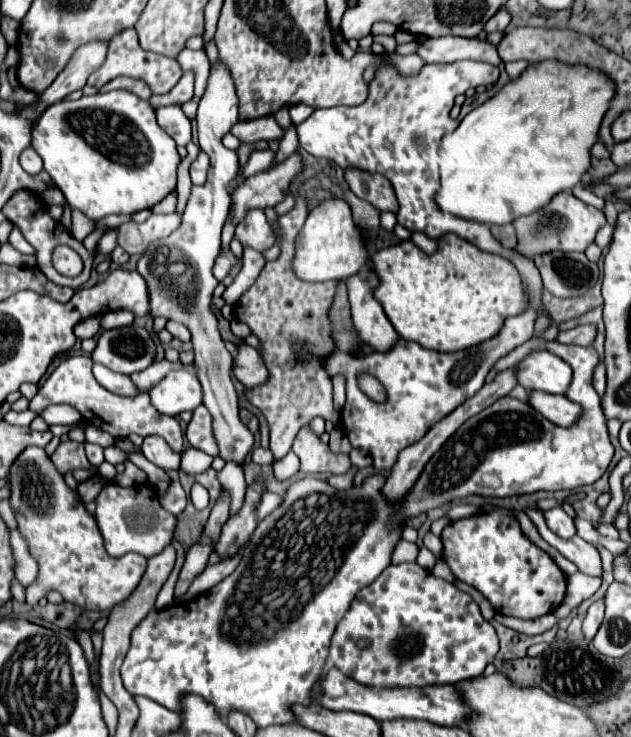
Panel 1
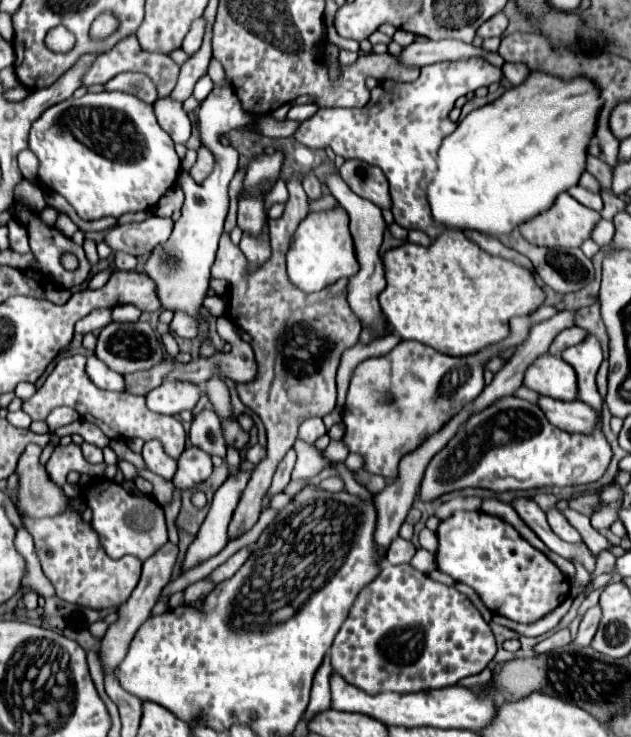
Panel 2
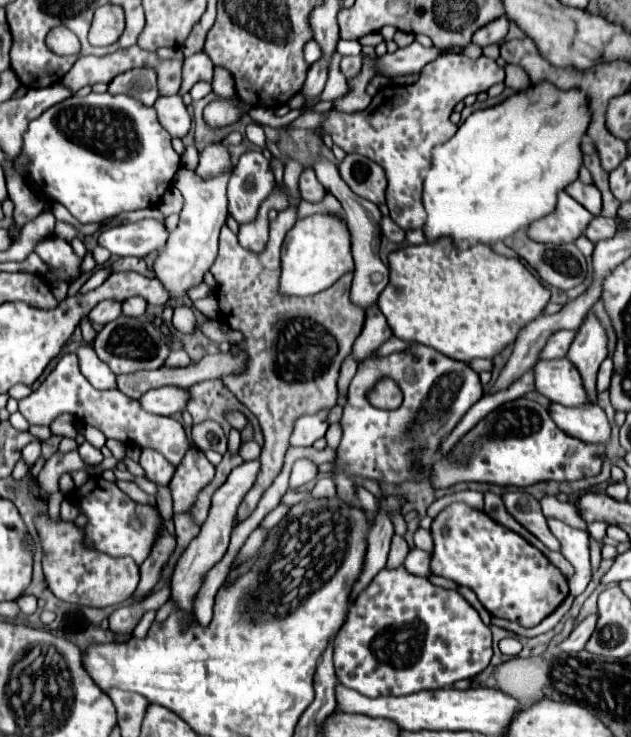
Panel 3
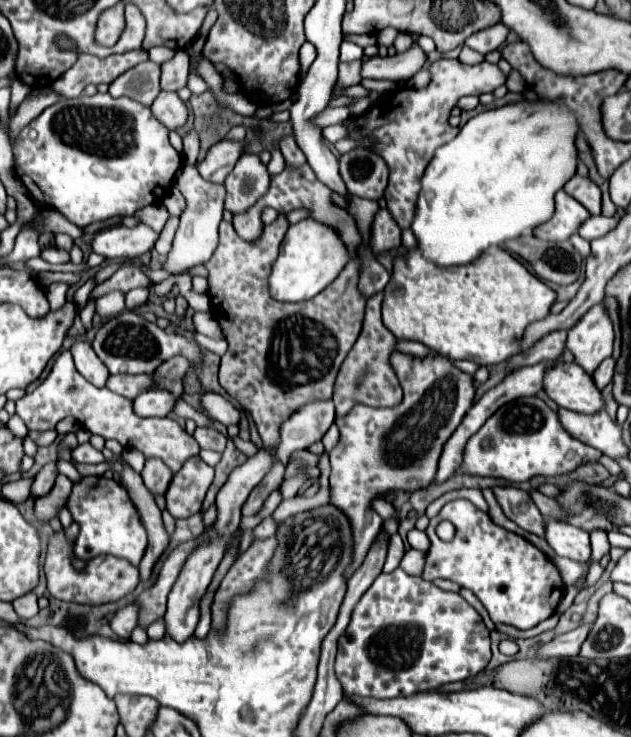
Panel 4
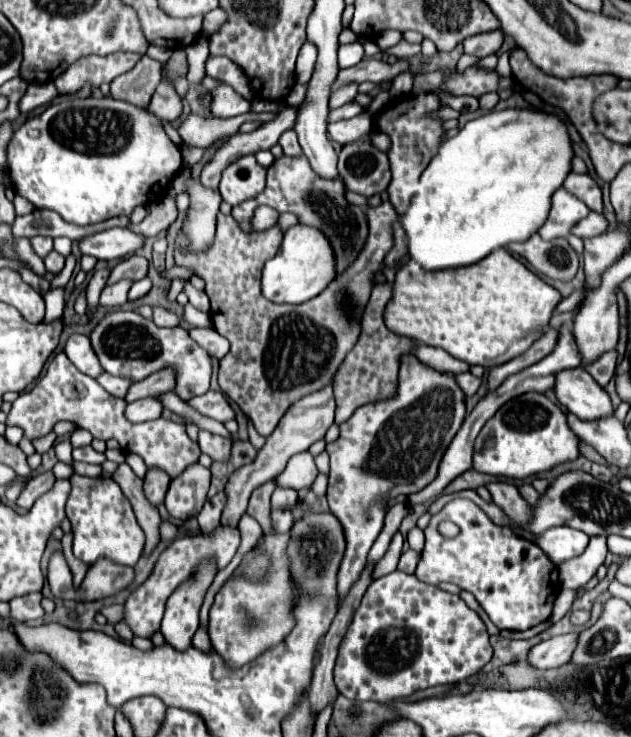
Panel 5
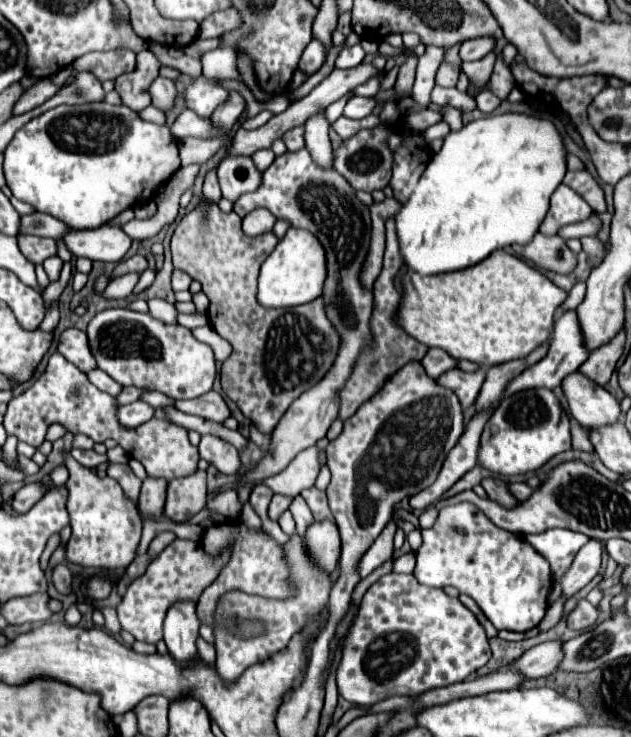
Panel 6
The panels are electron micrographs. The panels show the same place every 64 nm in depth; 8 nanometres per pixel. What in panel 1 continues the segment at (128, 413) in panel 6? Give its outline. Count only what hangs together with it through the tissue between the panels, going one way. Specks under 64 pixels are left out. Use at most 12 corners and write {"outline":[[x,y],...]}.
{"outline":[[168,372],[150,392],[158,412],[178,416],[202,404],[196,374]]}

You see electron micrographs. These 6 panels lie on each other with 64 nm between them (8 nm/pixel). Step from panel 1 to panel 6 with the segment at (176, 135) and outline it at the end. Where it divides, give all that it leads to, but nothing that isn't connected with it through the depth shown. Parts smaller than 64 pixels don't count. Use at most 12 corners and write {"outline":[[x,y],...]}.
{"outline":[[158,76],[150,86],[152,106],[174,108],[178,90],[172,80]]}

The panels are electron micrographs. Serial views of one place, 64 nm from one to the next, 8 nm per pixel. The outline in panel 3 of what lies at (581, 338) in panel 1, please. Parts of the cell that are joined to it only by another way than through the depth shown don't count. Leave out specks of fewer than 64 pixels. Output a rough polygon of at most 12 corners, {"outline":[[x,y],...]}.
{"outline":[[576,330],[550,336],[542,360],[564,358]]}

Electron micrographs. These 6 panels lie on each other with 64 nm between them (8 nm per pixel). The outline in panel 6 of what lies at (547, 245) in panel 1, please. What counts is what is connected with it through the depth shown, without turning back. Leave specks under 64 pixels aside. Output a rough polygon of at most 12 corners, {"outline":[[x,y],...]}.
{"outline":[[560,184],[540,226],[554,236],[562,226],[582,222],[592,208]]}

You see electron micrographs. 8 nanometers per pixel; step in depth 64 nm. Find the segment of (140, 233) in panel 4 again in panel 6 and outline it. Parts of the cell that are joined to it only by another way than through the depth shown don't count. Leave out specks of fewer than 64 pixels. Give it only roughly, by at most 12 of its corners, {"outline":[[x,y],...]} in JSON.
{"outline":[[118,226],[62,238],[74,256],[120,262],[132,238]]}

